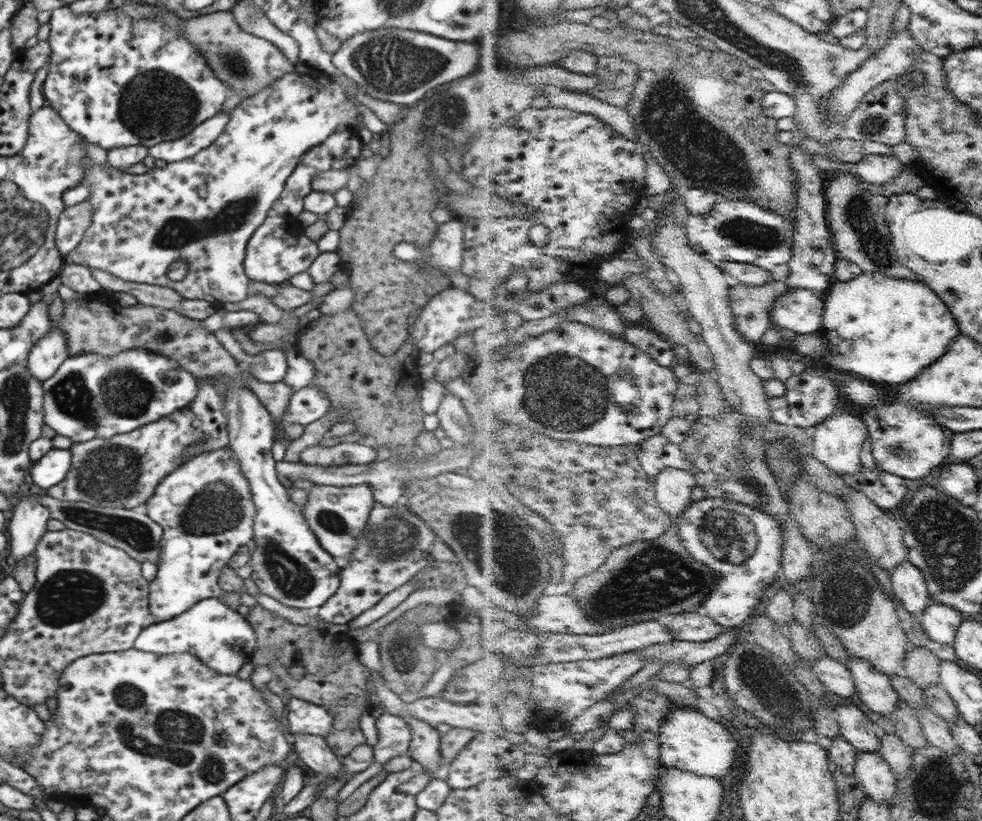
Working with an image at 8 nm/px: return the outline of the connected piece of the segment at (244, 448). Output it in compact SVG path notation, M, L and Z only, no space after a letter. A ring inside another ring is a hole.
M227 376L225 390L220 391L220 394L222 411L226 415L226 427L228 427L228 445L235 450L236 457L242 465L242 475L246 475L246 479L250 483L250 491L252 491L254 507L256 507L254 536L252 536L256 550L252 553L250 560L253 568L251 579L254 580L262 594L266 594L286 606L316 611L340 588L341 563L318 543L318 537L314 536L314 531L310 529L310 525L302 513L304 507L290 501L288 484L276 474L277 462L274 460L271 450L275 442L274 432L276 432L273 416L258 400L258 396L246 387L241 378L235 379Z

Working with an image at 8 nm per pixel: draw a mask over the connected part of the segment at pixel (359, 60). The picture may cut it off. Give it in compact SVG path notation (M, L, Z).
M386 27L362 31L346 41L341 41L340 48L332 56L332 63L342 74L354 80L365 93L382 101L392 101L406 106L422 100L428 92L442 89L446 84L470 74L478 64L478 48L474 44L476 41L458 42L420 31Z

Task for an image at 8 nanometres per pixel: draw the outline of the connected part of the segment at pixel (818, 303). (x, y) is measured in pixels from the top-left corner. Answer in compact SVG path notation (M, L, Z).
M794 288L780 295L772 312L775 326L791 329L797 334L814 334L824 328L826 313L826 295L806 288Z

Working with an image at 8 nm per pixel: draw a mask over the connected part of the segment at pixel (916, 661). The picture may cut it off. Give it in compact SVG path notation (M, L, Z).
M913 648L907 659L906 676L924 691L940 684L941 660L926 648Z

